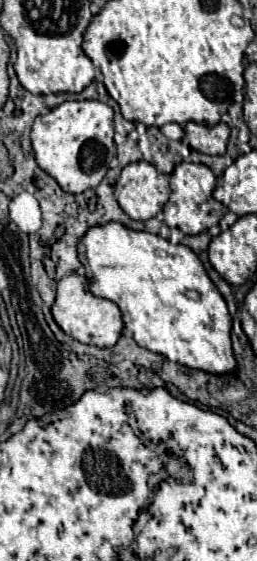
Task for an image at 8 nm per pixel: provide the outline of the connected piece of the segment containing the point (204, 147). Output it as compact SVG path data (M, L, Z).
M187 123L182 142L191 149L207 155L223 155L229 139L229 127L217 123L213 127L201 123Z

